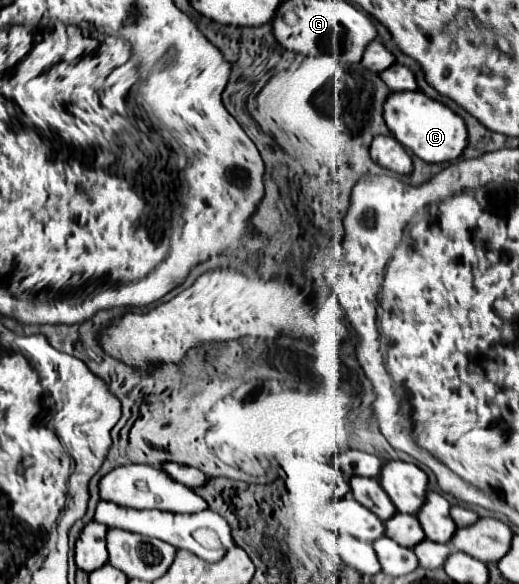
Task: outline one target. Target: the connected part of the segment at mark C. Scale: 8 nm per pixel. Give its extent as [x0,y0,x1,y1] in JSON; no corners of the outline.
[384,90,466,162]

